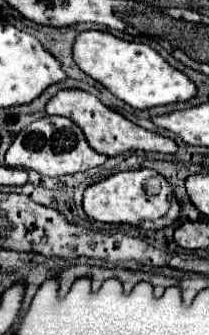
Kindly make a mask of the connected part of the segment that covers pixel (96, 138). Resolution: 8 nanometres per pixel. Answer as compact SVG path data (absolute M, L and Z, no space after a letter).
M79 89L59 91L47 103L45 111L47 111L47 115L63 115L63 117L69 117L71 121L75 121L83 129L89 145L107 157L115 157L125 151L157 151L157 153L175 153L177 151L177 143L173 139L167 139L159 133L151 133L151 131L127 121L123 115L105 107L95 95L89 95Z

